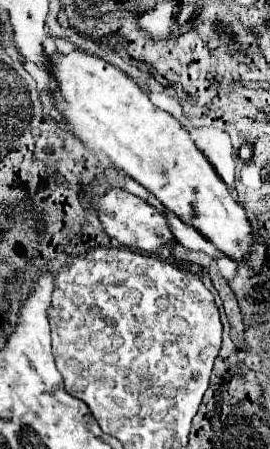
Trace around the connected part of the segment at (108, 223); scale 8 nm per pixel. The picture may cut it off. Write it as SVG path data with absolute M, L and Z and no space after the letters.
M109 187L97 201L95 205L97 217L105 229L105 233L113 239L117 239L121 245L127 245L129 249L139 249L145 253L155 253L159 245L167 245L173 243L173 235L171 229L165 221L165 217L147 201L123 191L123 189L115 189Z

